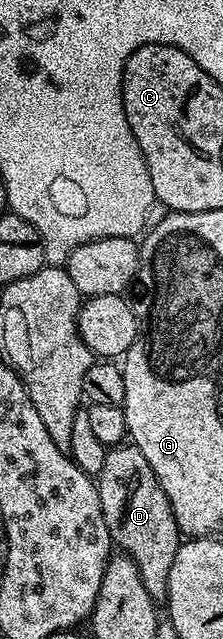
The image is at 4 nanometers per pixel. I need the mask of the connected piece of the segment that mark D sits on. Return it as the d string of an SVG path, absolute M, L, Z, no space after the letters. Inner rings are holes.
M115 445L105 457L105 465L97 476L101 513L111 534L111 542L122 554L128 555L145 581L145 589L156 601L166 600L169 569L181 542L179 526L173 517L169 497L161 489L153 465L145 461L145 453L134 445Z

